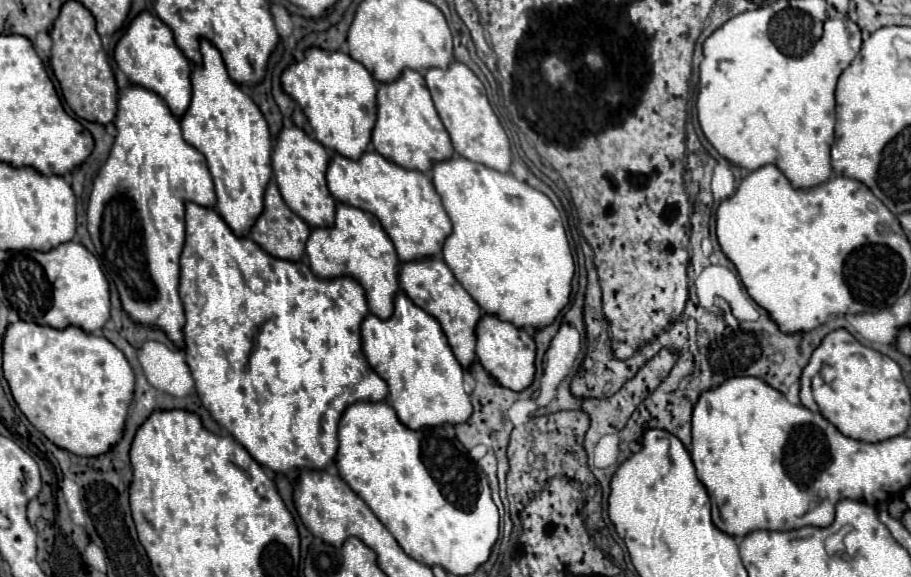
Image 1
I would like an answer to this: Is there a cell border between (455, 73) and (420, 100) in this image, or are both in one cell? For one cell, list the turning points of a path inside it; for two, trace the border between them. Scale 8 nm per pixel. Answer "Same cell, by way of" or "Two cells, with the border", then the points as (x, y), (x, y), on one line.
Two cells, with the border (423, 72), (426, 86), (430, 91), (434, 106), (438, 111), (438, 116), (440, 116), (442, 124), (444, 124), (450, 135), (455, 155)

